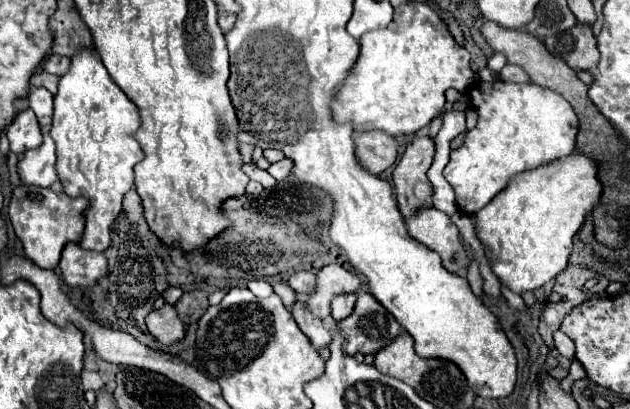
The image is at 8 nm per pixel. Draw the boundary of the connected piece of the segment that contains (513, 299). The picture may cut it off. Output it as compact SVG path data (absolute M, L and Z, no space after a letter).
M501 286L501 292L511 308L519 311L525 310L526 306L520 295L511 292L506 286Z

